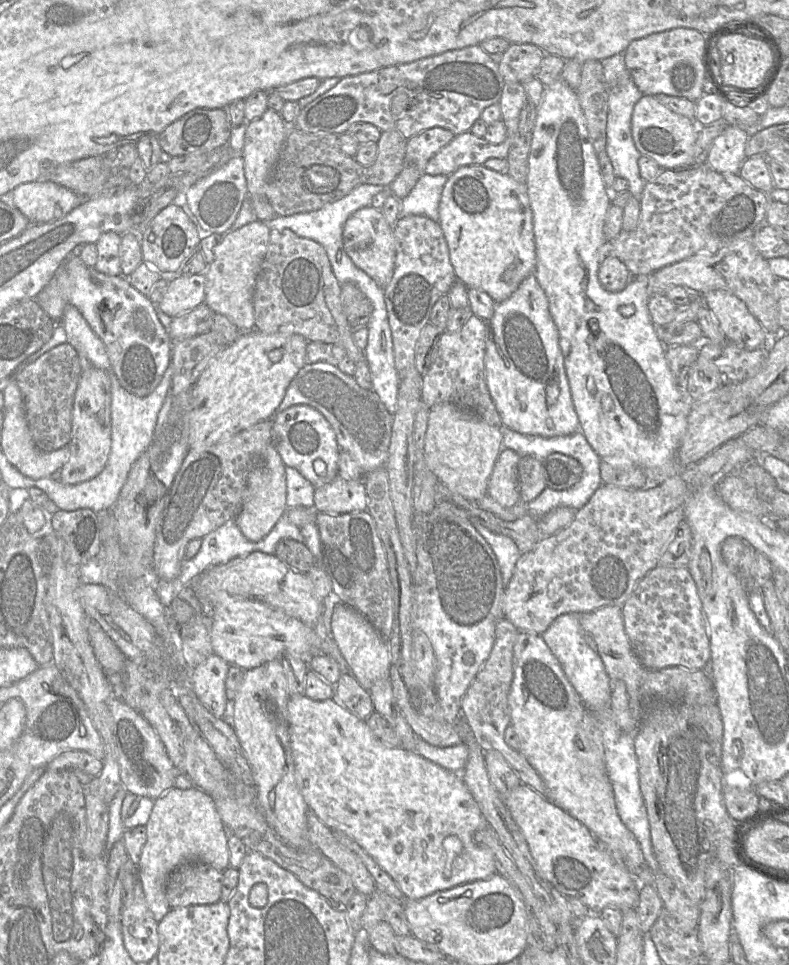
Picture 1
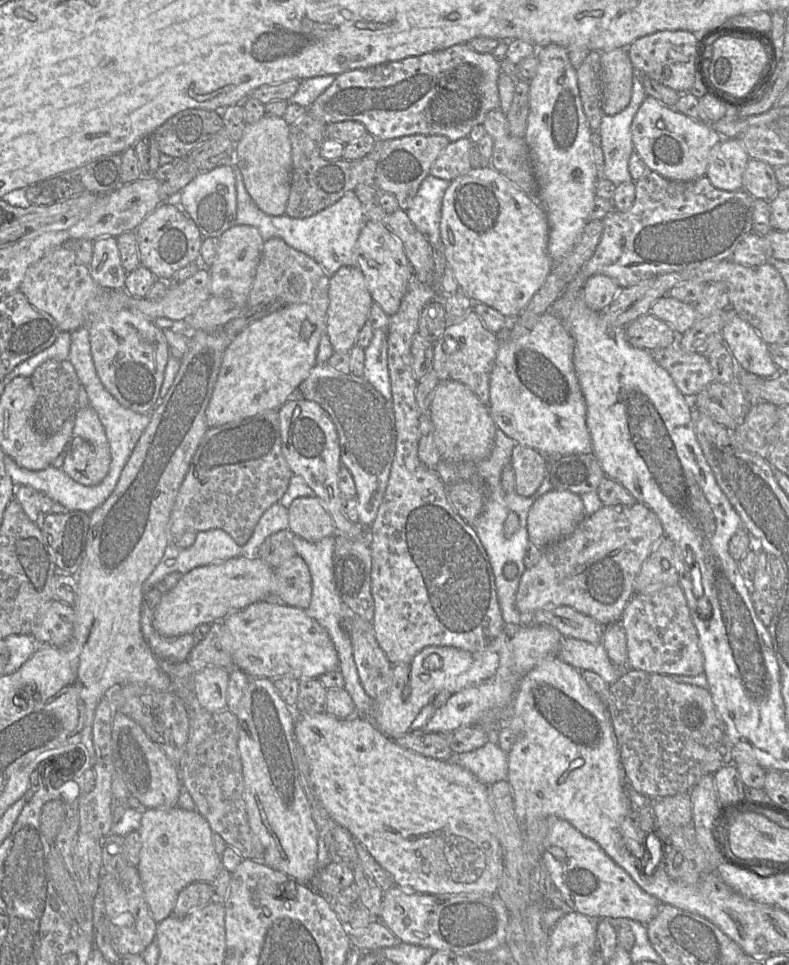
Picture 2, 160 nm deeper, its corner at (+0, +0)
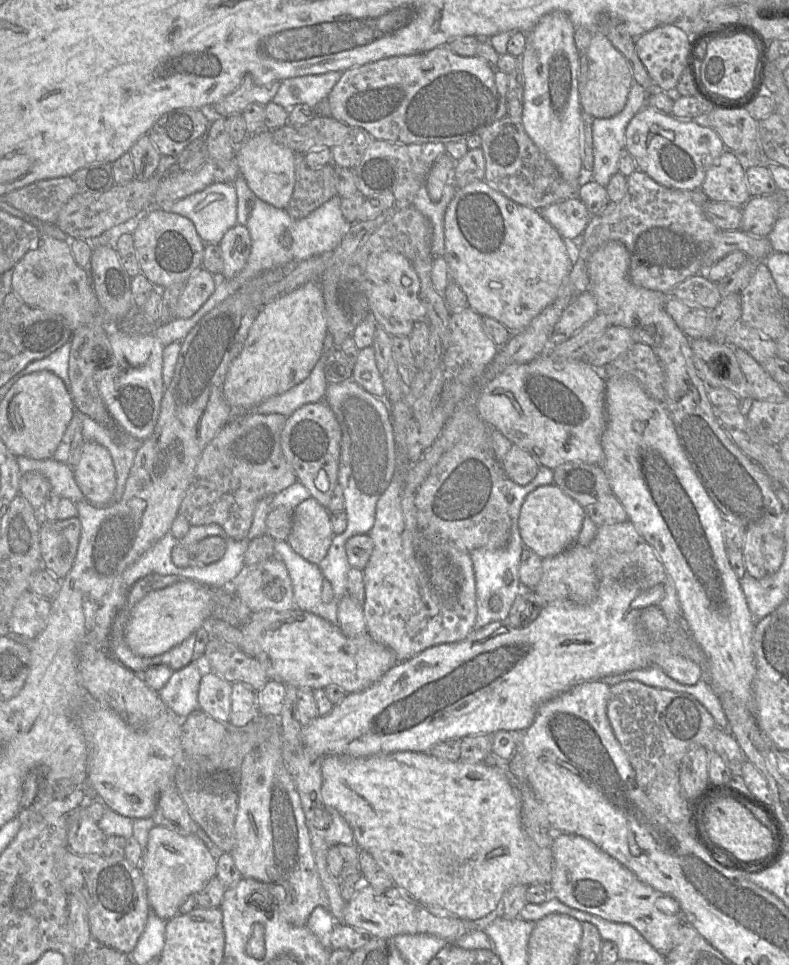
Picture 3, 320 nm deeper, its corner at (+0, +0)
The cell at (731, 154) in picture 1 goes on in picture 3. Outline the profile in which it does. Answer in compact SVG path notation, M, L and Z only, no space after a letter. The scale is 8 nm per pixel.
M726 149L707 170L702 190L709 200L743 207L751 198L748 192L745 163Z

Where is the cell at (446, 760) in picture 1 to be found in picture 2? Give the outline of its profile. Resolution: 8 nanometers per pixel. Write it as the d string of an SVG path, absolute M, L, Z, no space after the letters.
M494 740L476 750L454 754L452 761L469 770L486 785L508 777L507 753Z

